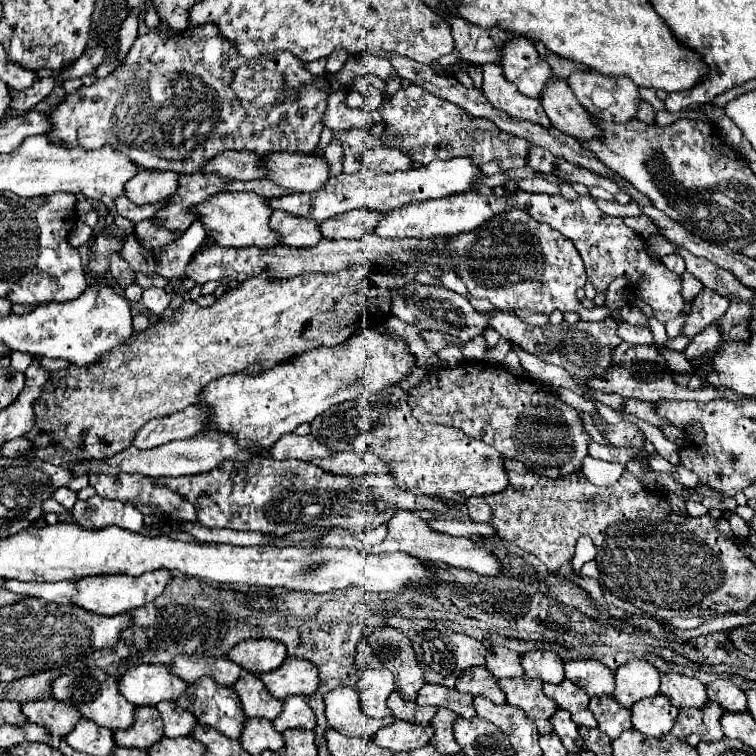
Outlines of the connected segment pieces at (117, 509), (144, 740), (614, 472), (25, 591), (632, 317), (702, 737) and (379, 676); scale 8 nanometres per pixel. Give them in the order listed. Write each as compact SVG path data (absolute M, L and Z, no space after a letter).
M94 495L86 501L76 501L72 513L76 523L86 529L104 529L108 525L116 525L136 533L144 527L144 519L138 509L122 501L102 499L100 495Z
M136 707L136 721L132 729L118 729L116 747L150 749L162 737L162 717L156 707Z
M586 455L582 461L582 473L594 485L614 485L624 473L624 467L618 463L600 461L600 459L592 459L590 455Z
M4 581L6 589L24 595L24 597L38 597L48 603L70 603L72 595L76 593L76 581L56 581L56 583L46 583L46 581L36 581L36 583L22 583L22 581Z
M626 305L620 309L620 323L630 323L630 325L648 325L646 317L642 315L642 311L634 305Z
M708 701L704 709L682 709L674 721L672 733L692 747L700 741L720 741L724 737L720 725L722 713L720 703L716 701Z
M364 669L358 683L360 707L368 717L388 717L390 709L386 707L388 695L394 691L394 677L388 669Z

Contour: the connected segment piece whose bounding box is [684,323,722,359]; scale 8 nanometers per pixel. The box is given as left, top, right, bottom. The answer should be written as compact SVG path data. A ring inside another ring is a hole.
M712 323L708 329L704 329L702 333L698 333L698 335L692 339L692 343L686 347L684 355L686 355L686 359L702 357L706 351L714 349L720 341L722 341L722 339L720 339L720 329L718 329L716 323Z

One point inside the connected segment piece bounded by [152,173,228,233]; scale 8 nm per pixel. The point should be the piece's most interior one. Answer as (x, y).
(195, 188)

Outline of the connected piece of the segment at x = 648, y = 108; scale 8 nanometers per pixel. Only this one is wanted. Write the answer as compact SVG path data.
M640 101L638 105L638 113L636 113L636 119L646 123L646 125L654 125L654 117L656 117L656 111L652 109L652 105L648 101Z

